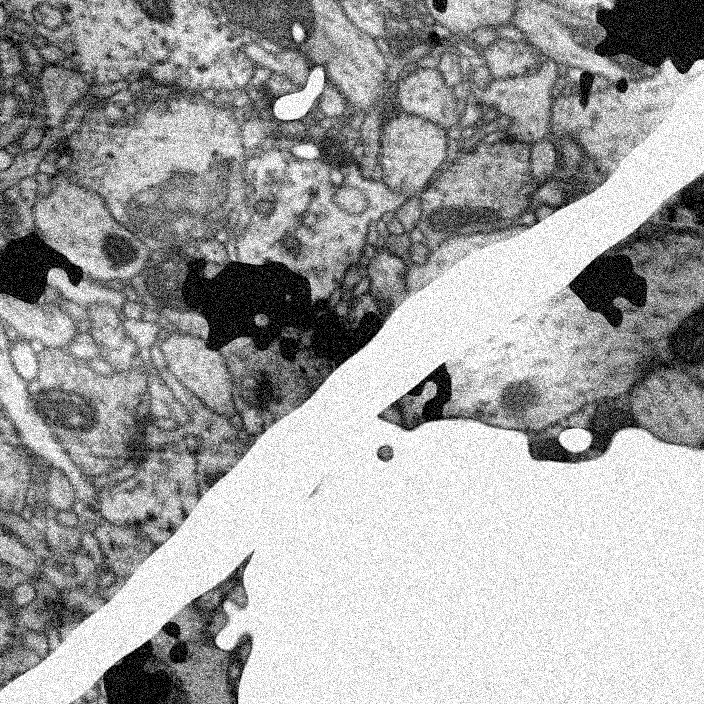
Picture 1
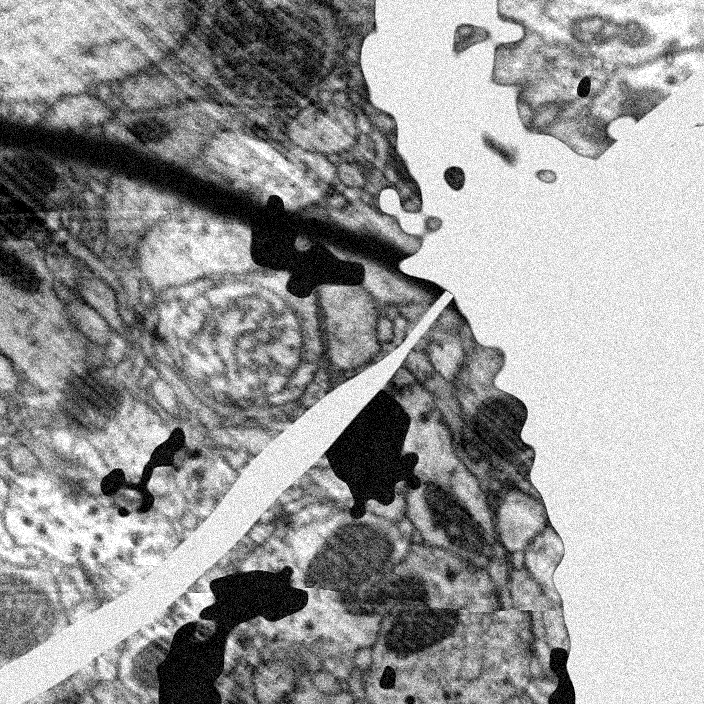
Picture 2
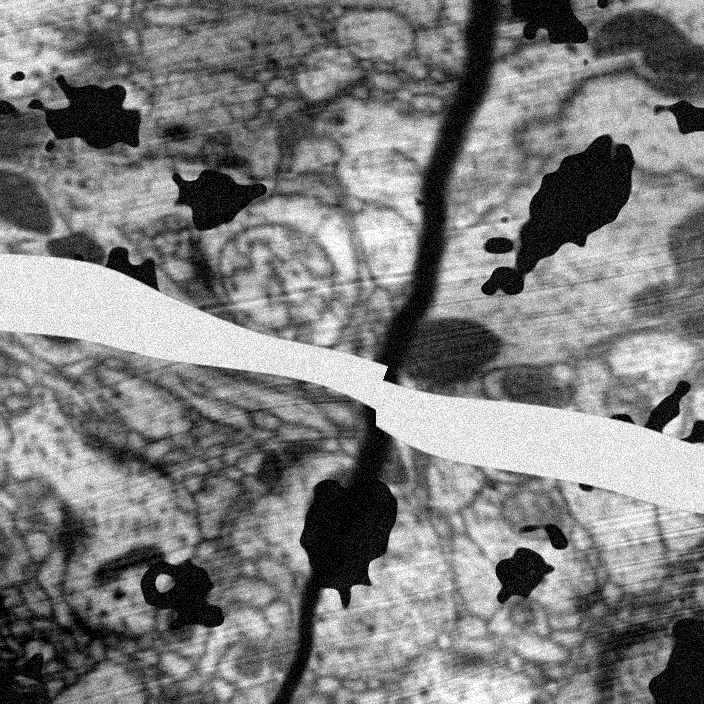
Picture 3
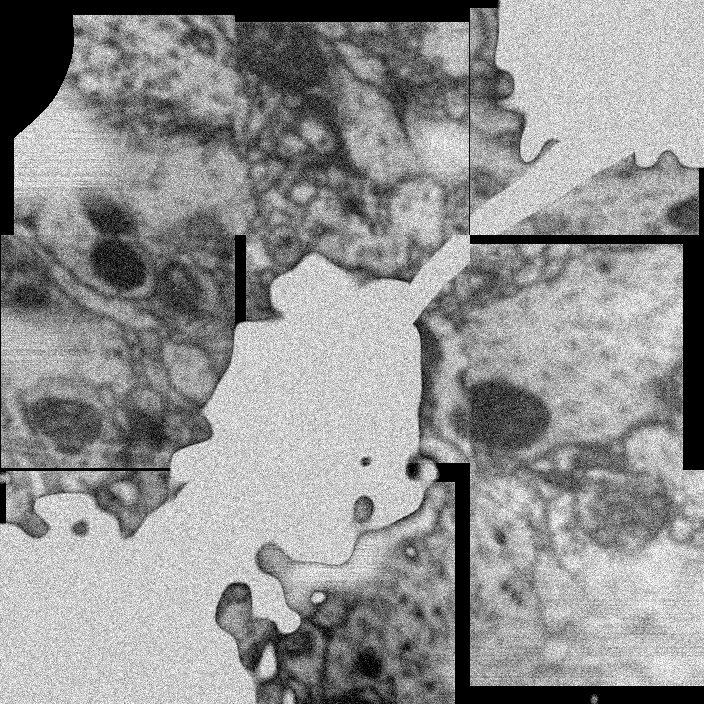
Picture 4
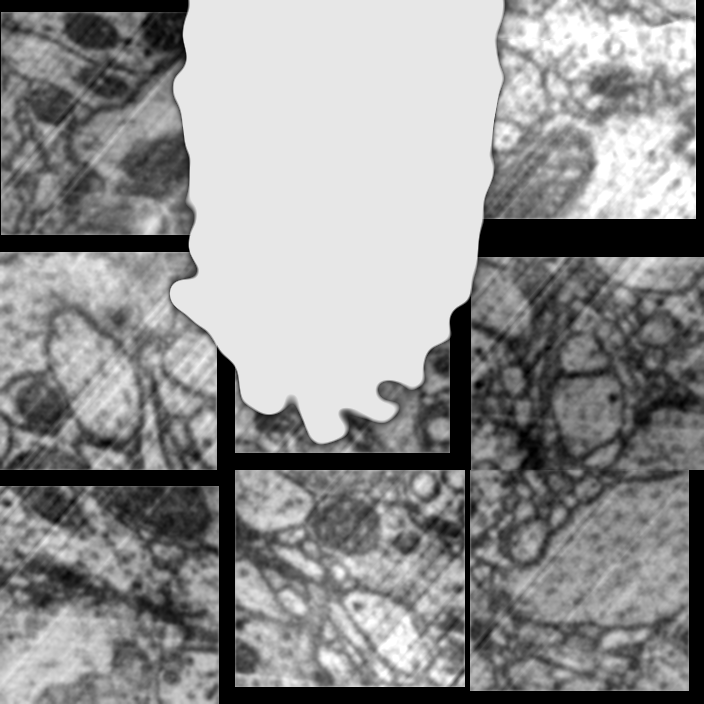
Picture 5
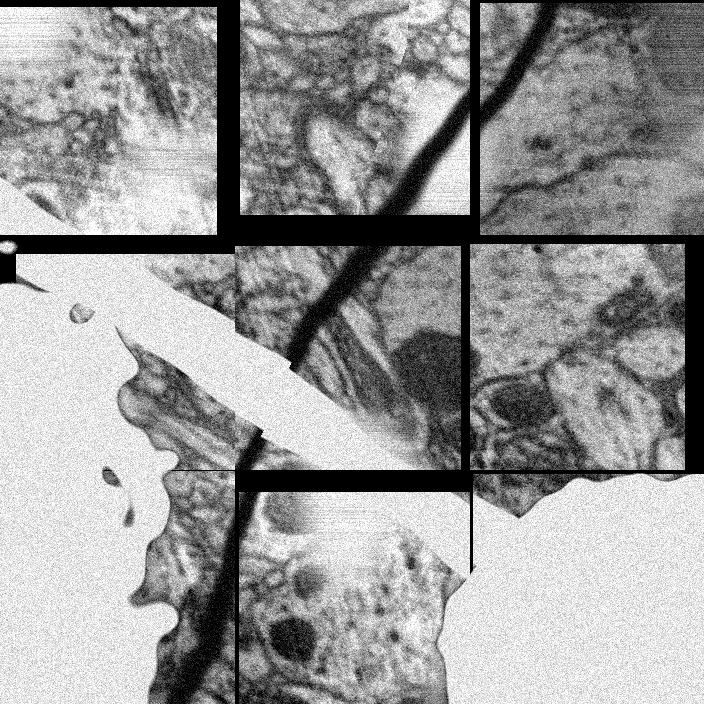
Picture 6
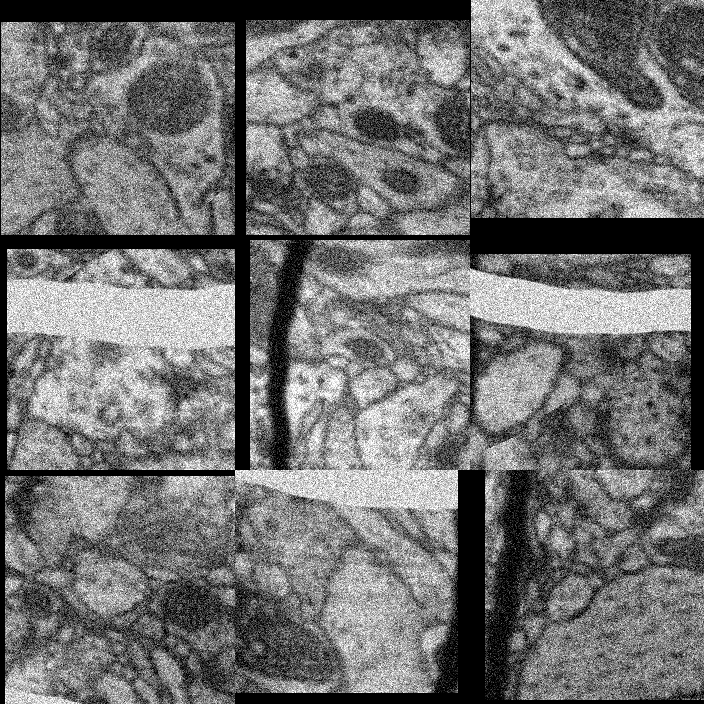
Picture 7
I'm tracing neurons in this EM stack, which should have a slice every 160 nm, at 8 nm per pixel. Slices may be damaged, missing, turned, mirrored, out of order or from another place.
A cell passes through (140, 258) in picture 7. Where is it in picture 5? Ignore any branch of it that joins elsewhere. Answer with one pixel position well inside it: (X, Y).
(108, 460)

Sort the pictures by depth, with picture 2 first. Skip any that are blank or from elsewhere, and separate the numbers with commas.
2, 3, 6, 4, 1, 5, 7

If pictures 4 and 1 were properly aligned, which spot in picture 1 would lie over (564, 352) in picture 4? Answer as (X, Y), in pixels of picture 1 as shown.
(590, 329)

